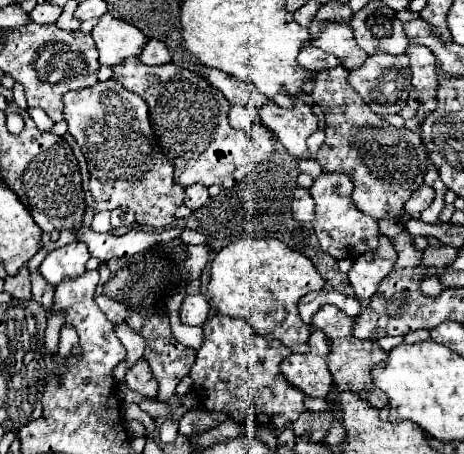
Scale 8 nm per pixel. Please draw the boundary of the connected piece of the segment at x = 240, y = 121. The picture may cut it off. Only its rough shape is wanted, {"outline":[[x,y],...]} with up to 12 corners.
{"outline":[[234,104],[230,124],[250,128],[258,120],[258,110]]}

